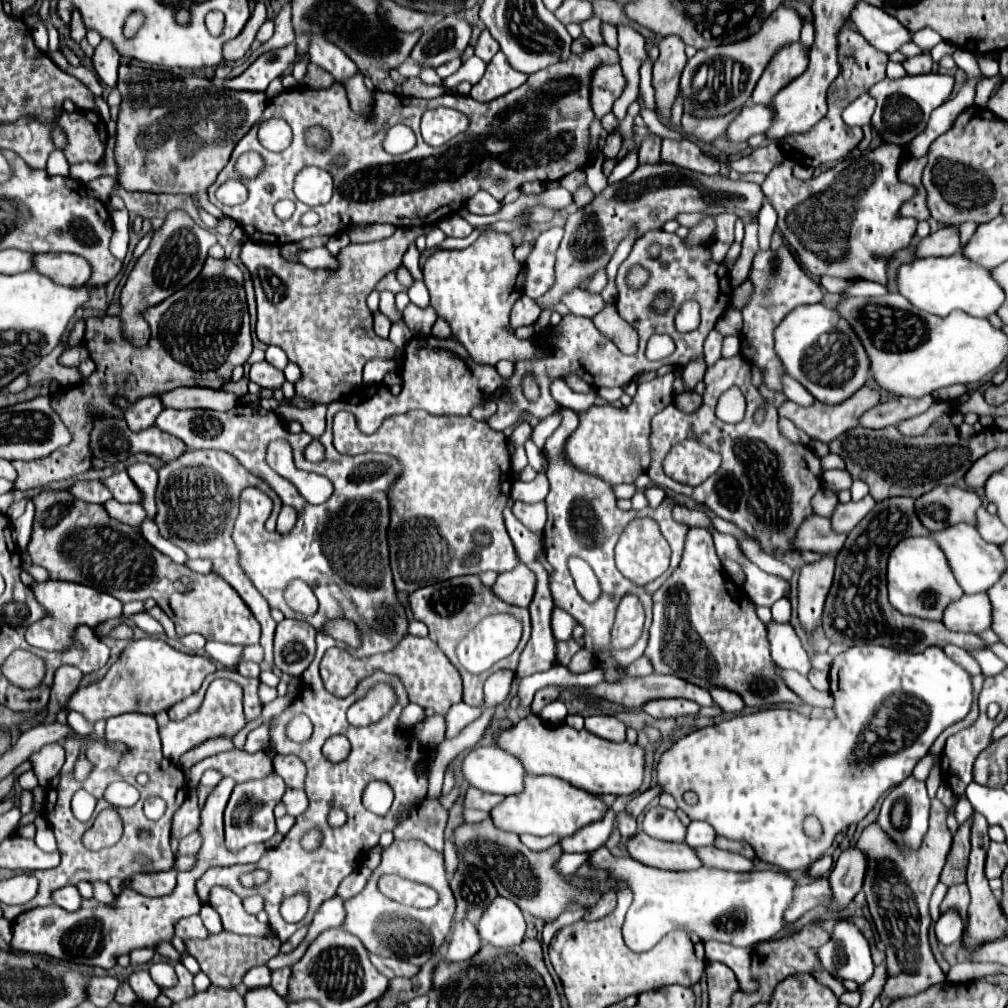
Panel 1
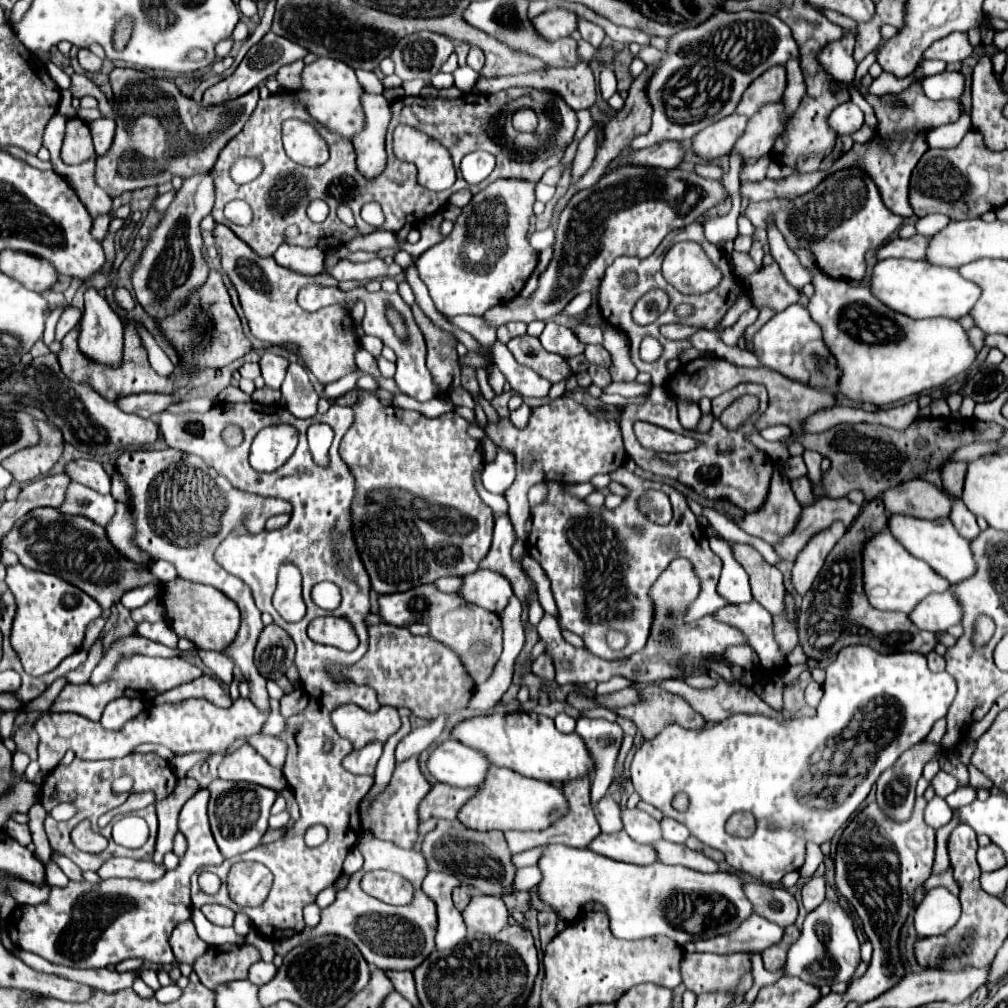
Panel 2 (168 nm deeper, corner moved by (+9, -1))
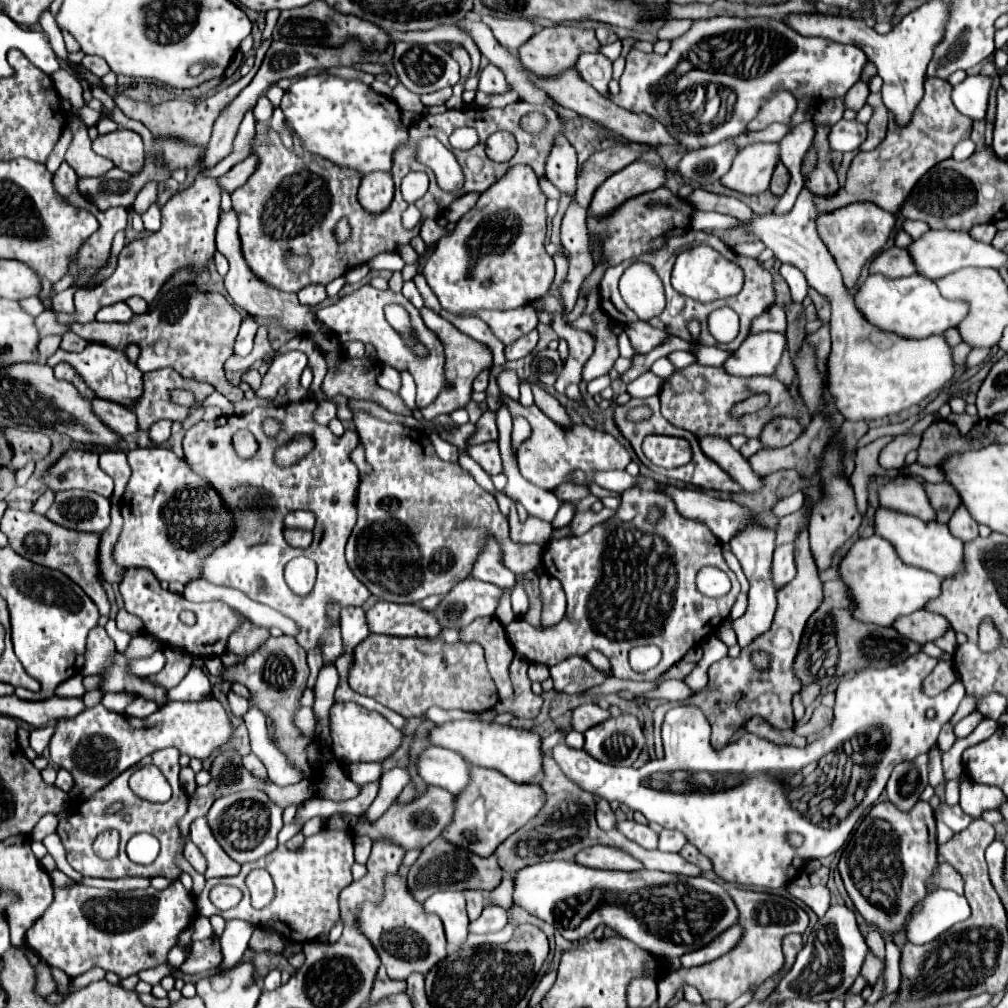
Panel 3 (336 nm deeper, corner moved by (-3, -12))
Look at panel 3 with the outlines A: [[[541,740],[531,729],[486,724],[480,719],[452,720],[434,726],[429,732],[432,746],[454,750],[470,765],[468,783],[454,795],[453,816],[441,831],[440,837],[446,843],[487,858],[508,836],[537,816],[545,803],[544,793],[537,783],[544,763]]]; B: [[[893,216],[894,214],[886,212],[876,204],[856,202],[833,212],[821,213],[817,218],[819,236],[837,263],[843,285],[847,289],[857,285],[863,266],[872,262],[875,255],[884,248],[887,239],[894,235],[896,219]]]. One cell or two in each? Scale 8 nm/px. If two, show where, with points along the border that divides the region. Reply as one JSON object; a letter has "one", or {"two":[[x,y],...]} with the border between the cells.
{"A":{"two":[[470,765],[495,769],[518,782],[536,781]]},"B":"one"}

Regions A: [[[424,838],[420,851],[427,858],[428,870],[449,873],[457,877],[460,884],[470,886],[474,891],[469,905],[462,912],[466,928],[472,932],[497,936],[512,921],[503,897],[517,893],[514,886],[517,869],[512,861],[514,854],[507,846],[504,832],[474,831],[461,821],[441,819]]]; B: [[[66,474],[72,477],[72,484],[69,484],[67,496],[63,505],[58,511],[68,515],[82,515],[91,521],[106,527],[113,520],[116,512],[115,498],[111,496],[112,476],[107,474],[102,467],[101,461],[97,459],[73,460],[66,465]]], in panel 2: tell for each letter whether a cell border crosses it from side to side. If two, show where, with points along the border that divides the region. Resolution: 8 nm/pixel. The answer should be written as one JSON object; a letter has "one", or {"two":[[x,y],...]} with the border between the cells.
{"A":{"two":[[474,892],[500,896],[502,898]]},"B":{"two":[[72,482],[80,482],[102,494],[110,494]]}}

